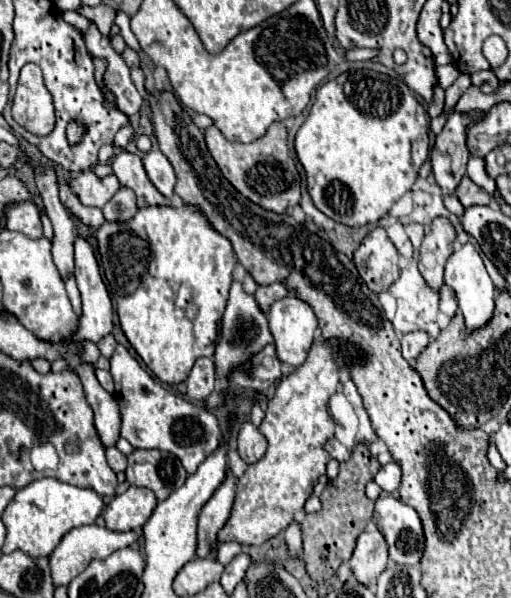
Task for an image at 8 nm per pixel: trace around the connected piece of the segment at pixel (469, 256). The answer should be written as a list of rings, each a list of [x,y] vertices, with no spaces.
[[[467,242],[449,256],[449,260],[445,264],[445,284],[449,284],[455,290],[457,300],[459,300],[459,310],[463,312],[465,324],[469,330],[481,328],[489,322],[493,308],[495,308],[495,302],[493,302],[495,300],[495,286],[493,286],[493,282],[485,270],[485,264],[473,244]]]

